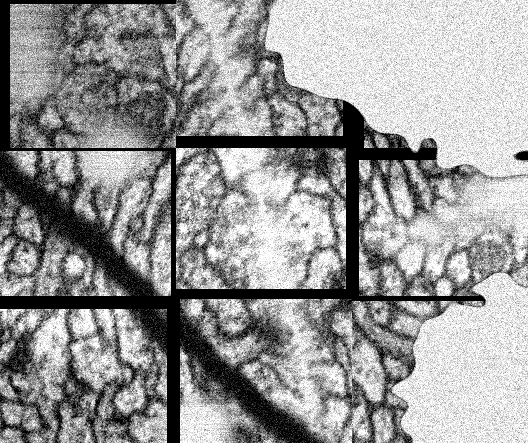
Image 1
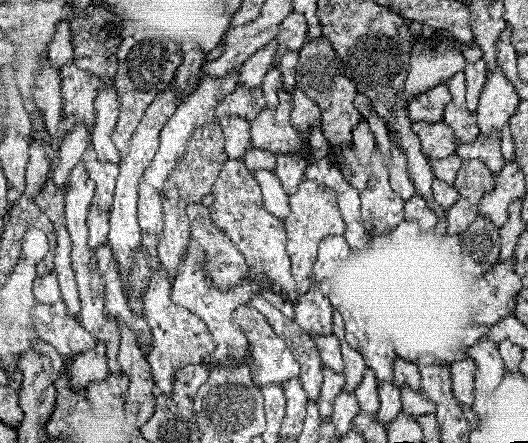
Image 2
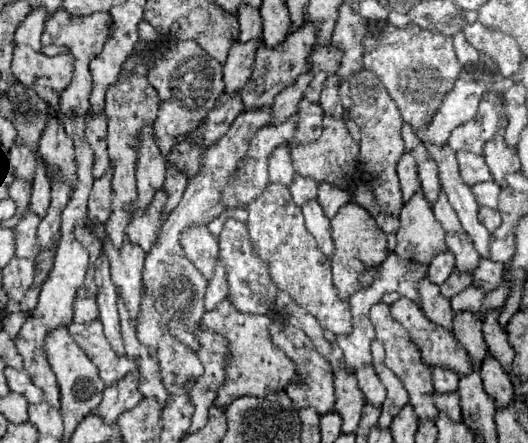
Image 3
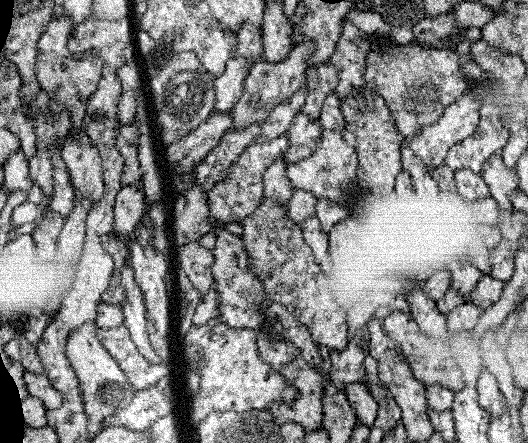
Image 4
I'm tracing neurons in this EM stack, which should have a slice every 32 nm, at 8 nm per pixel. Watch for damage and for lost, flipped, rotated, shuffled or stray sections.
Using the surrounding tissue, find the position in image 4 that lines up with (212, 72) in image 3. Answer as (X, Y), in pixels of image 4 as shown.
(207, 84)

